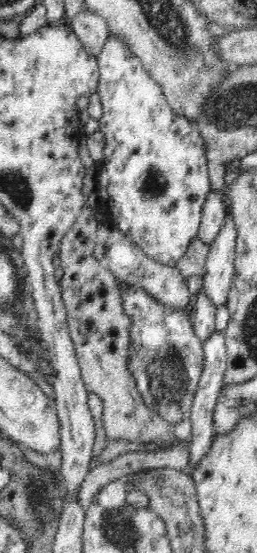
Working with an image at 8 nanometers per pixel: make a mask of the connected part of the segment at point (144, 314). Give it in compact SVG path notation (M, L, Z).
M121 284L124 310L130 319L128 369L146 406L173 426L190 420L191 406L204 362L203 342L194 332L191 317L184 310L172 310L134 284Z

